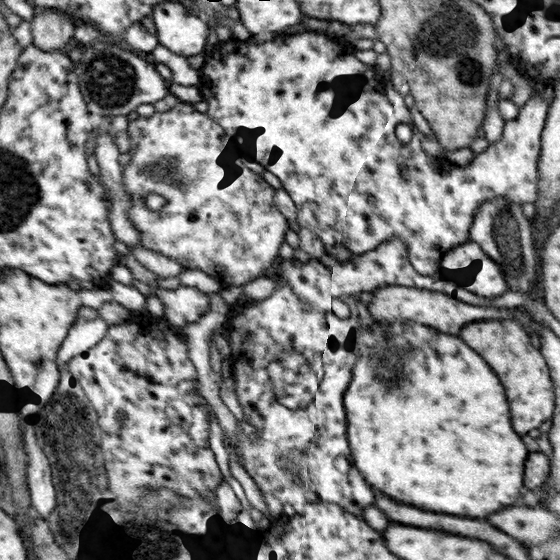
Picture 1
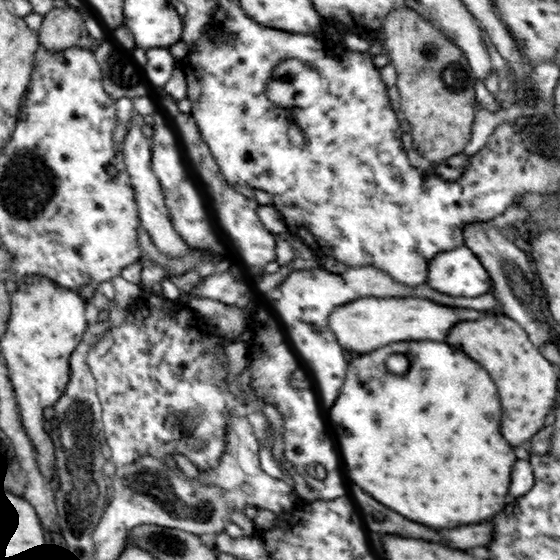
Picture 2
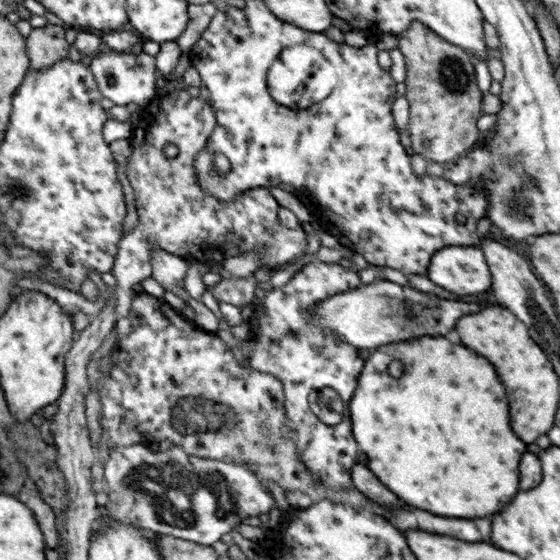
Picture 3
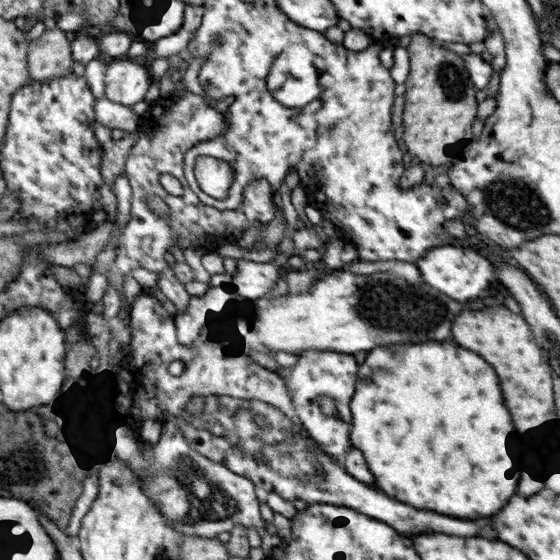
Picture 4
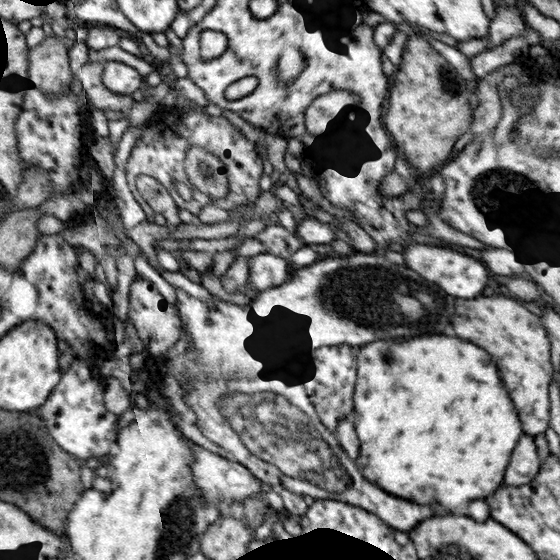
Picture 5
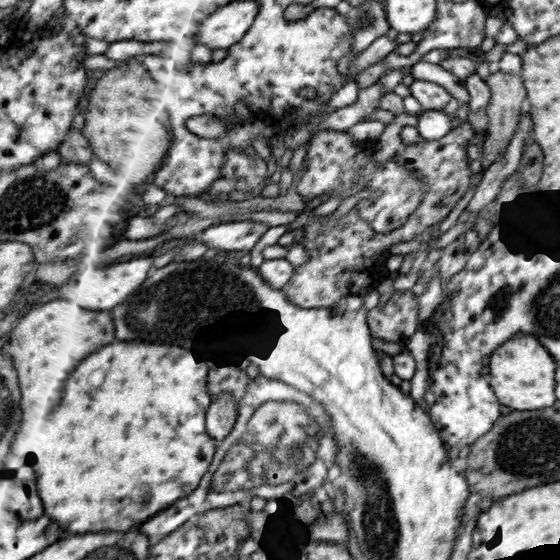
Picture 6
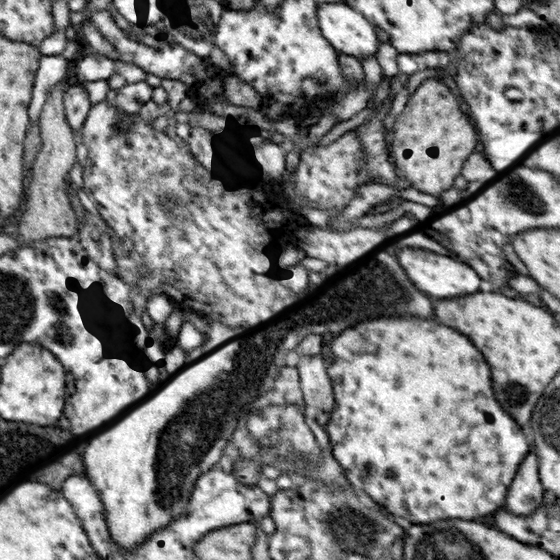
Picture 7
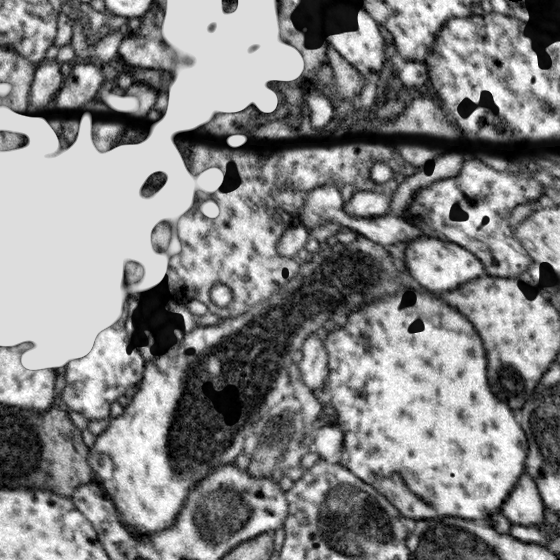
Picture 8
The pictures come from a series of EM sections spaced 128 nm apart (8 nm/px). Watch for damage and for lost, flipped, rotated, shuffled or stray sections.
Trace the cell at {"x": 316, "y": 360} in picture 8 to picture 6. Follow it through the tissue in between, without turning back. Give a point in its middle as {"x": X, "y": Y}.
{"x": 221, "y": 414}

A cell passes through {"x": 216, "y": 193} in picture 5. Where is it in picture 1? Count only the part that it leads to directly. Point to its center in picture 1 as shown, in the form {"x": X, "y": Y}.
{"x": 303, "y": 108}

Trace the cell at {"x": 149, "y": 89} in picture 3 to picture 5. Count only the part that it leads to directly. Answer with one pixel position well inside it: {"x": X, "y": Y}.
{"x": 121, "y": 79}

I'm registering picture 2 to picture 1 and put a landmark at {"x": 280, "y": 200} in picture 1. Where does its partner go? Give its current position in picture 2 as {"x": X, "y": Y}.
{"x": 261, "y": 211}

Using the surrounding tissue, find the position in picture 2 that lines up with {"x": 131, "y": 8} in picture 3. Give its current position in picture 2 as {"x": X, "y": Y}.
{"x": 116, "y": 16}

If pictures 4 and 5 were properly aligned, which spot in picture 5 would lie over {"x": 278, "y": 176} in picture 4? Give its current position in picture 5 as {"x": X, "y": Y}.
{"x": 272, "y": 170}

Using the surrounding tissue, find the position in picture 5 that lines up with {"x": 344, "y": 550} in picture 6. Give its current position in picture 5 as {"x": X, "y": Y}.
{"x": 223, "y": 525}

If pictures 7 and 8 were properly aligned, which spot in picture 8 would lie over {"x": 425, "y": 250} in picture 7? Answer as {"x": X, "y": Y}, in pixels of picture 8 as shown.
{"x": 429, "y": 240}

